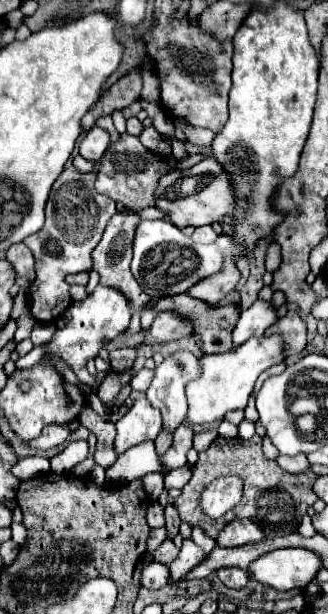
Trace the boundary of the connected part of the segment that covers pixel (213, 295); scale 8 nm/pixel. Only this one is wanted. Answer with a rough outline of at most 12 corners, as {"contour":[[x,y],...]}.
{"contour":[[227,259],[217,275],[193,285],[187,295],[213,307],[235,291],[239,269]]}

